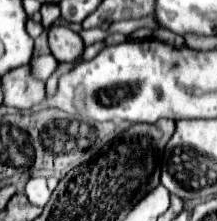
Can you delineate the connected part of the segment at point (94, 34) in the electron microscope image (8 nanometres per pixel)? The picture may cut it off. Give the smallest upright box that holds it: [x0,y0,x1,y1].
[80,27,108,46]

